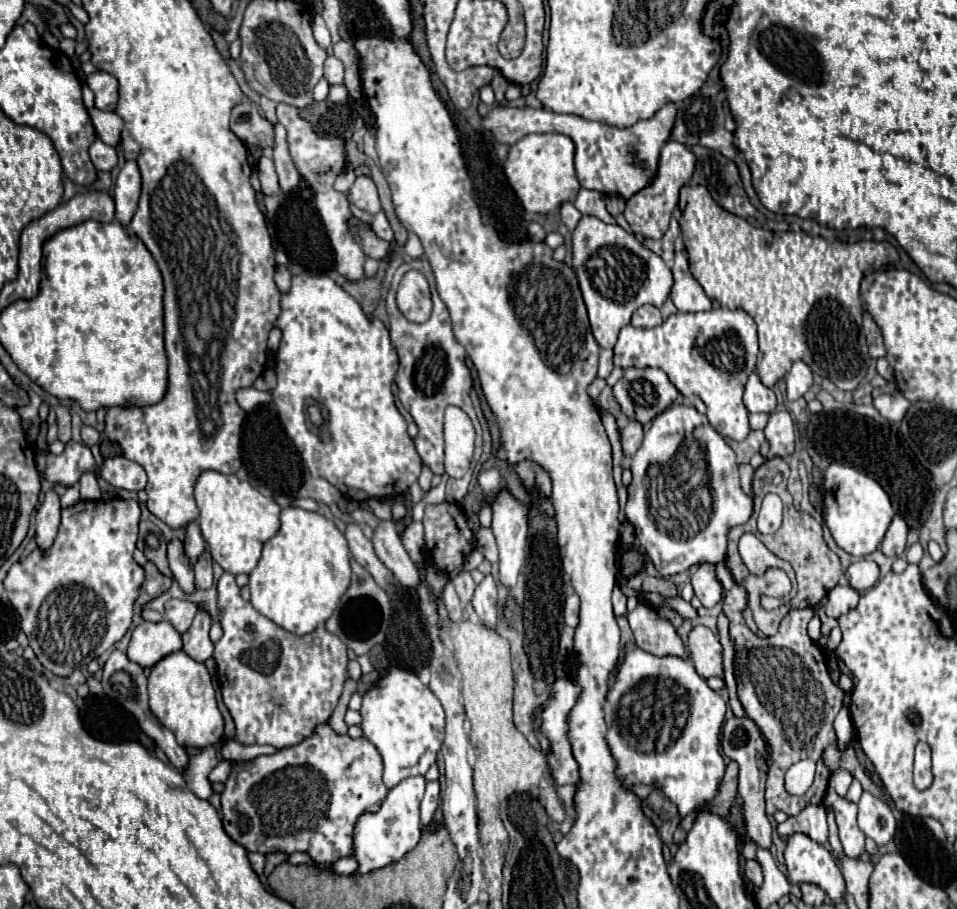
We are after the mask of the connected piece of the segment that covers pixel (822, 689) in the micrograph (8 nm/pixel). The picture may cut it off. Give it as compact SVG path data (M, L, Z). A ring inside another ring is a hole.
M733 585L723 599L723 613L731 621L729 633L735 639L735 677L739 687L739 701L747 717L759 725L767 745L771 747L773 759L765 791L767 815L773 815L775 811L799 815L807 805L817 805L825 797L831 773L823 763L823 751L835 741L833 719L843 705L843 691L833 685L829 677L825 651L813 643L807 633L807 625L813 617L811 607L791 611L781 621L779 635L757 637L743 619L743 605L747 605L747 593L741 585ZM807 757L817 763L815 781L805 795L789 795L783 781L785 771L793 763Z

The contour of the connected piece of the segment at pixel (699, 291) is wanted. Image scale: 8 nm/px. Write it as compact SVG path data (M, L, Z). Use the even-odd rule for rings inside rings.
M683 249L675 251L673 259L673 287L671 287L671 301L679 311L707 311L711 309L711 301L705 295L703 287L693 279L687 265L687 255Z

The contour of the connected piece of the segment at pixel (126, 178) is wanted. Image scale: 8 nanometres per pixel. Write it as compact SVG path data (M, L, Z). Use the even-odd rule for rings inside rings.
M127 161L125 167L119 171L119 177L115 181L113 199L115 199L115 219L127 227L139 201L141 193L141 175L135 161Z

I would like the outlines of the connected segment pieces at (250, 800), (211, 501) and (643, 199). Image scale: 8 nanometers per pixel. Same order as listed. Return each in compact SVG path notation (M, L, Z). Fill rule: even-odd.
M327 723L317 725L311 743L297 743L273 755L259 755L253 761L233 761L225 791L221 793L223 825L227 835L257 853L307 853L317 865L331 865L355 853L355 823L363 813L377 813L389 793L383 783L383 759L379 749L365 737L351 739L331 731Z
M205 471L195 485L195 501L201 511L199 525L203 539L213 559L227 573L251 573L261 557L261 547L279 531L281 507L271 495L259 493L249 481L241 481L237 475L225 475L219 471Z
M667 141L665 147L661 149L661 159L657 165L657 173L653 177L653 181L643 187L639 193L635 193L629 201L627 207L623 211L627 223L631 225L631 231L637 237L643 239L661 239L663 233L669 227L669 219L673 209L677 207L677 199L679 199L679 189L691 179L695 169L695 155L681 143L675 141Z

